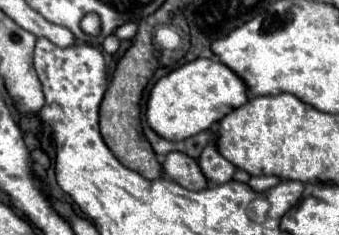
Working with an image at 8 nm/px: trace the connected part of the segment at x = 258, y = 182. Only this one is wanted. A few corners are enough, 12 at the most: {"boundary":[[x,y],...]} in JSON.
{"boundary":[[275,175],[251,177],[249,187],[263,191],[275,187],[281,179]]}

